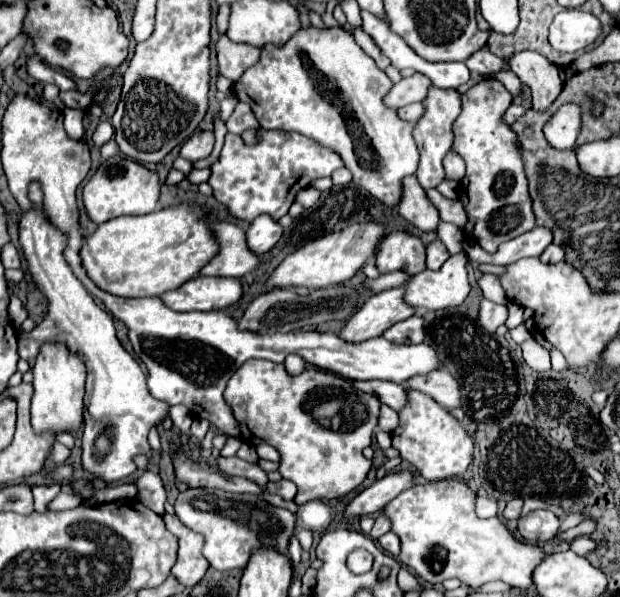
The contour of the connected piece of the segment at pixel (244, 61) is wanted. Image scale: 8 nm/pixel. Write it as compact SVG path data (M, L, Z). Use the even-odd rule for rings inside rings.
M221 36L217 42L217 58L219 58L219 74L227 80L235 82L241 74L259 60L259 48L251 48L251 44L235 44Z

